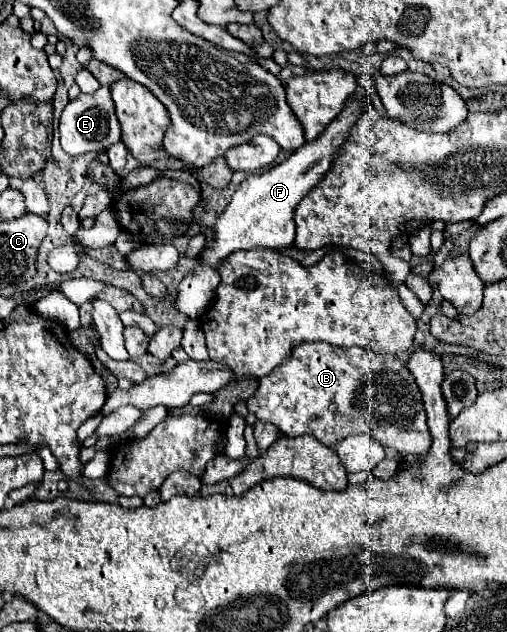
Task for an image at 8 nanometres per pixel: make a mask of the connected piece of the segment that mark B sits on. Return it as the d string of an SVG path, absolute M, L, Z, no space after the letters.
M303 343L303 347L297 347L291 355L291 359L287 359L287 363L281 363L271 375L265 375L261 381L259 381L259 389L253 397L249 397L245 401L245 407L257 415L259 421L265 421L265 423L273 423L281 429L283 435L287 437L299 437L299 435L313 435L315 439L319 439L323 445L329 445L329 447L335 447L339 441L343 441L345 437L353 435L353 433L367 433L371 435L375 441L379 441L385 449L391 449L391 451L397 451L401 455L425 455L431 447L431 435L429 435L429 429L427 429L427 417L425 417L425 407L423 407L423 401L421 401L421 391L415 383L415 377L411 375L411 371L407 369L407 363L399 357L399 355L379 355L375 351L367 351L365 347L331 347L327 343Z

